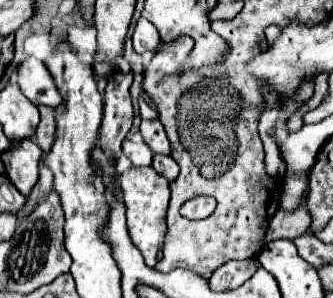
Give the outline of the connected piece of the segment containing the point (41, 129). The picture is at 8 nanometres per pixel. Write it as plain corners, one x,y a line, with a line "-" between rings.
39,105
37,109
41,113
41,121
33,133
33,139
43,151
49,151
53,137
55,137
55,115
53,115
55,111
51,107
43,107
43,105

